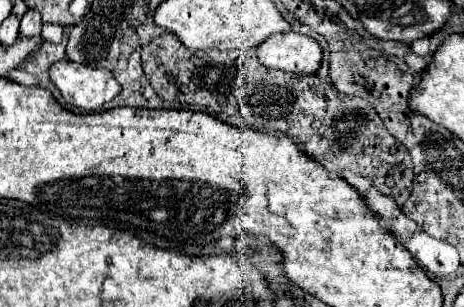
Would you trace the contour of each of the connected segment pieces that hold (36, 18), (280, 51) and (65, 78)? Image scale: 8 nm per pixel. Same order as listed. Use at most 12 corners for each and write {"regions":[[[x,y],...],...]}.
{"regions":[[[27,10],[21,18],[21,36],[41,34],[41,14]],[[297,32],[273,34],[257,46],[269,68],[315,74],[323,48]],[[63,60],[49,76],[63,98],[85,112],[121,92],[105,68]]]}

